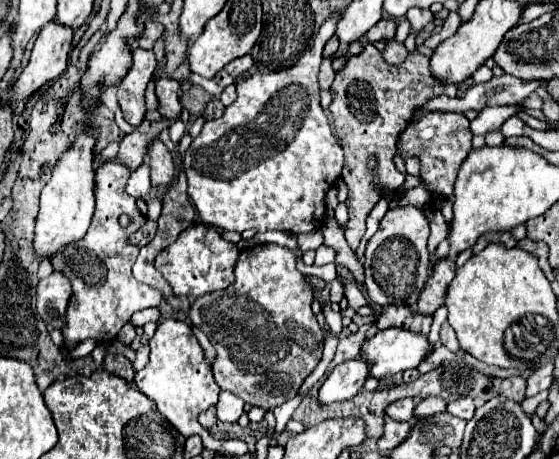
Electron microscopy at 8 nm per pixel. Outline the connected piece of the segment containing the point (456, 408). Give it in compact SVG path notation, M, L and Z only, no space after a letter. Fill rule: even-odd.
M464 397L464 399L456 399L456 401L450 401L446 411L450 415L456 415L456 417L462 417L462 419L472 419L474 415L474 401L470 397Z

